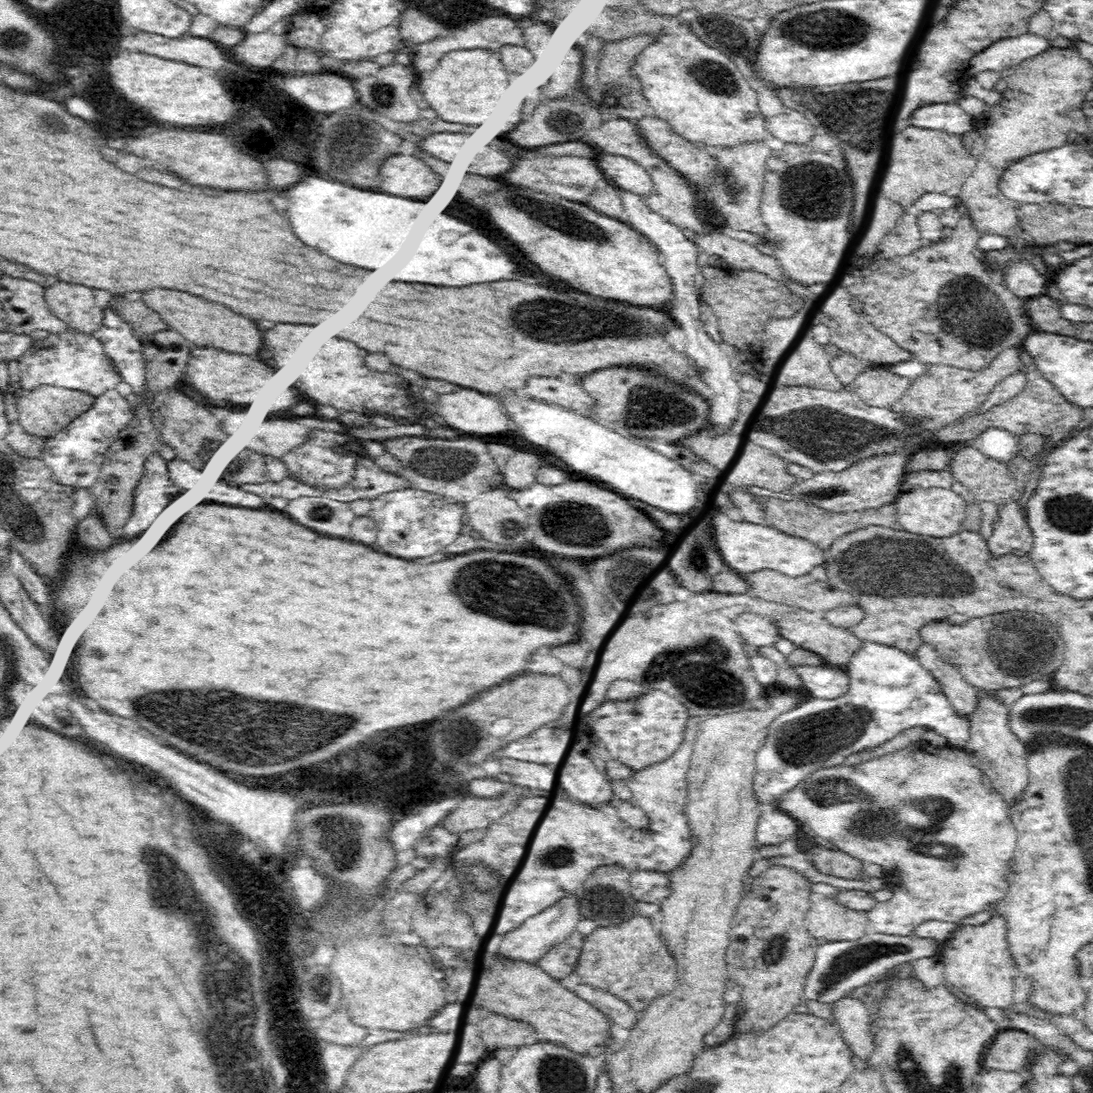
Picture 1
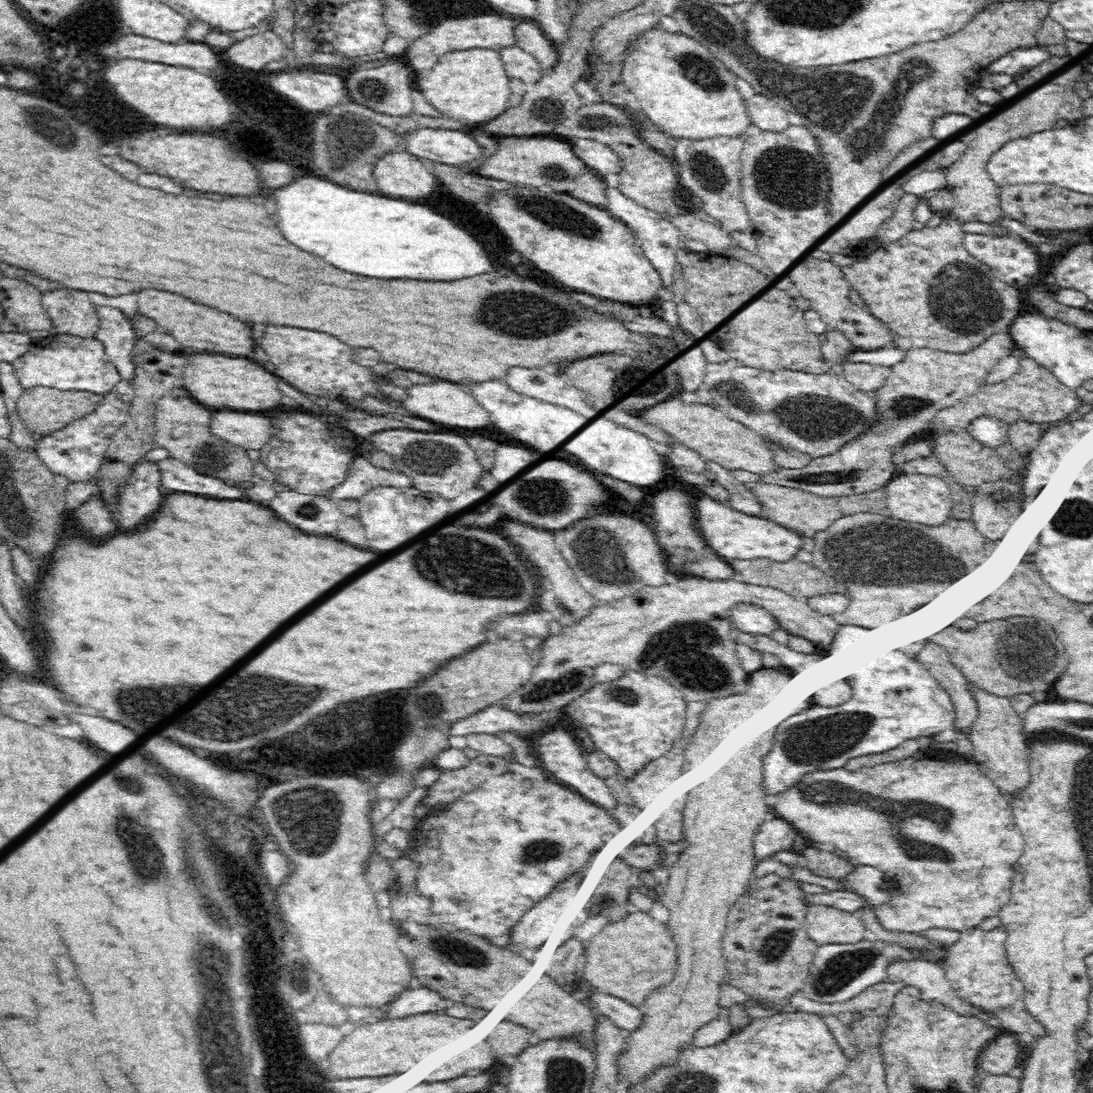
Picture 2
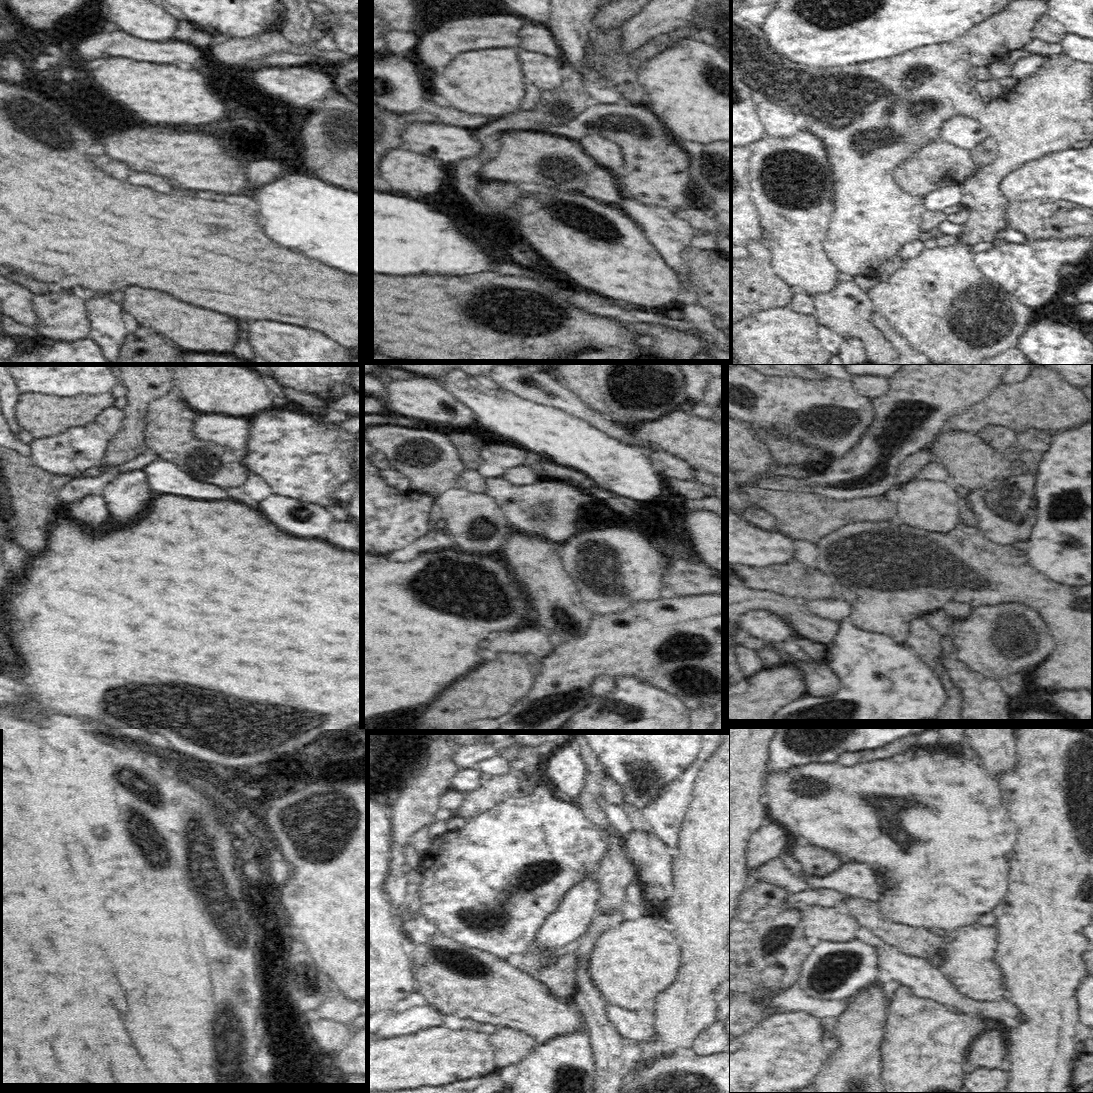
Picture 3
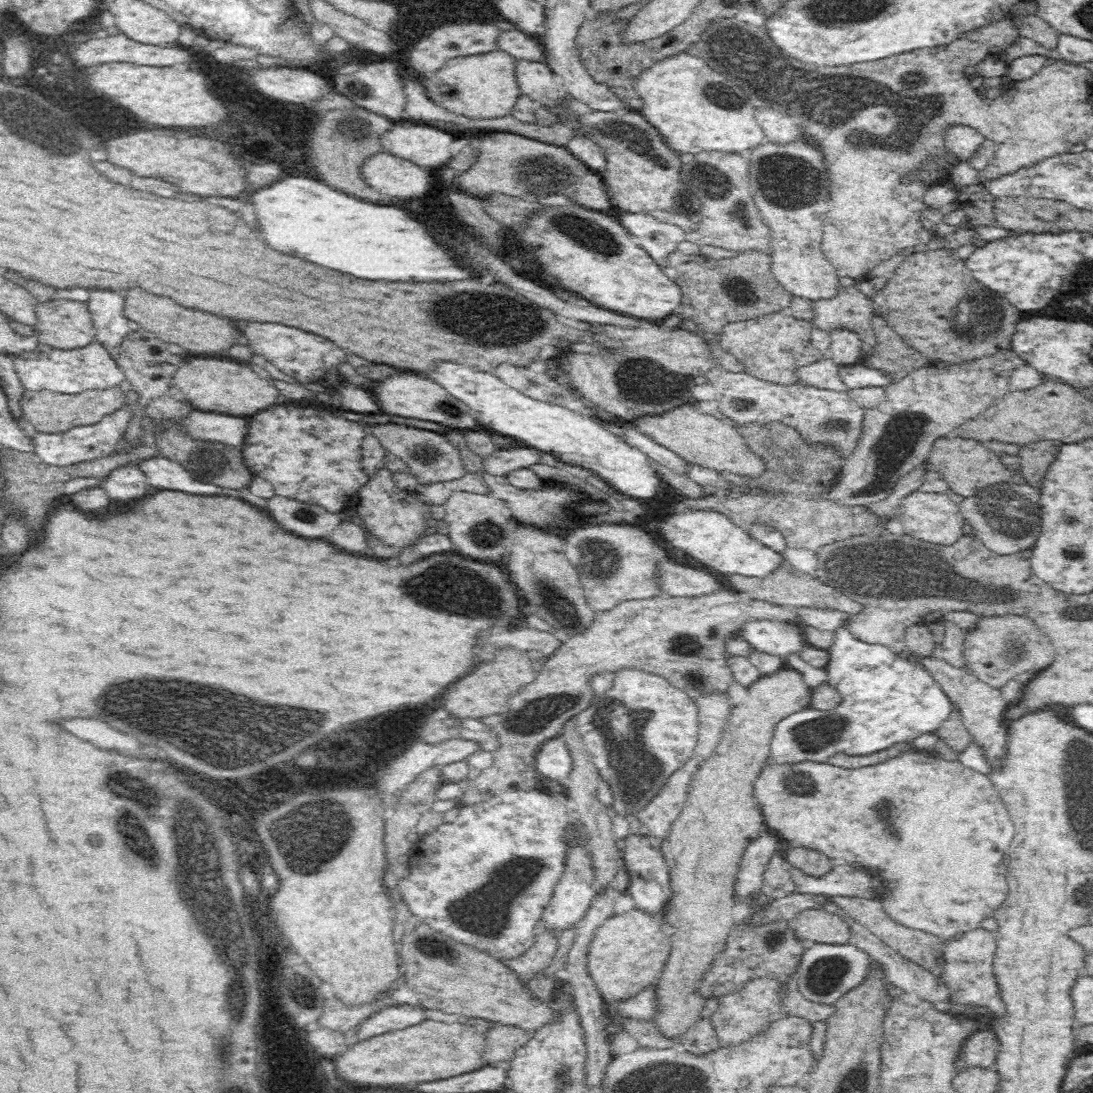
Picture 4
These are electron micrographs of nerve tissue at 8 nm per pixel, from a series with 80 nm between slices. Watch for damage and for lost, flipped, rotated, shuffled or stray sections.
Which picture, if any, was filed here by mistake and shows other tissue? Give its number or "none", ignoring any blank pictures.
none

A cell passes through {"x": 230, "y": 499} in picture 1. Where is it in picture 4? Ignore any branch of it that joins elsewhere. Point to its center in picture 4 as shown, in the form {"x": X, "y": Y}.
{"x": 164, "y": 473}

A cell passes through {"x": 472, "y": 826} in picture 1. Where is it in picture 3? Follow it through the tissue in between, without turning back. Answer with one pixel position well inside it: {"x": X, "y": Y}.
{"x": 677, "y": 644}

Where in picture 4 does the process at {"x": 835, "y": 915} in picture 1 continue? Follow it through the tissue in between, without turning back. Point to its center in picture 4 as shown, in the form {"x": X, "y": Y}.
{"x": 813, "y": 926}

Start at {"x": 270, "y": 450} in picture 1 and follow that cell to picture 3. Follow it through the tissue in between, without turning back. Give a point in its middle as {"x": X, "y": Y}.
{"x": 228, "y": 431}

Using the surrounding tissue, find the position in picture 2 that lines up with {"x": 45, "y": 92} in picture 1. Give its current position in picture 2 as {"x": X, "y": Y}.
{"x": 51, "y": 98}

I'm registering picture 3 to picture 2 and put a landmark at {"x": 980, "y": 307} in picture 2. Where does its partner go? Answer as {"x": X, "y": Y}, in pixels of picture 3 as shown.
{"x": 997, "y": 322}

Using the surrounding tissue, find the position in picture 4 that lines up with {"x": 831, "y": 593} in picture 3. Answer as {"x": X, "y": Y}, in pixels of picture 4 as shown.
{"x": 834, "y": 603}

